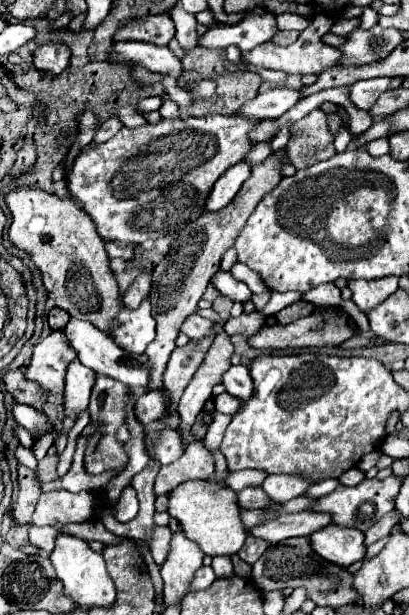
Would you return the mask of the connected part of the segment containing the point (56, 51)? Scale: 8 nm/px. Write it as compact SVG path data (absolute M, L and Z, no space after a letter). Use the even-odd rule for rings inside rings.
M44 44L34 52L34 66L40 72L48 72L52 76L60 74L70 62L70 50L64 44Z

